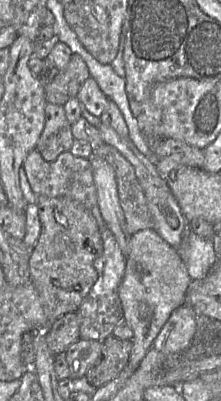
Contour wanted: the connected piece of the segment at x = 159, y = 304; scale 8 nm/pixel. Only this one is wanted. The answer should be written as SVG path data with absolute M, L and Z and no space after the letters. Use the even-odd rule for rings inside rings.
M145 229L132 235L124 277L118 290L124 321L134 333L128 370L134 373L139 368L171 314L184 305L191 281L180 252L163 240L155 230Z

